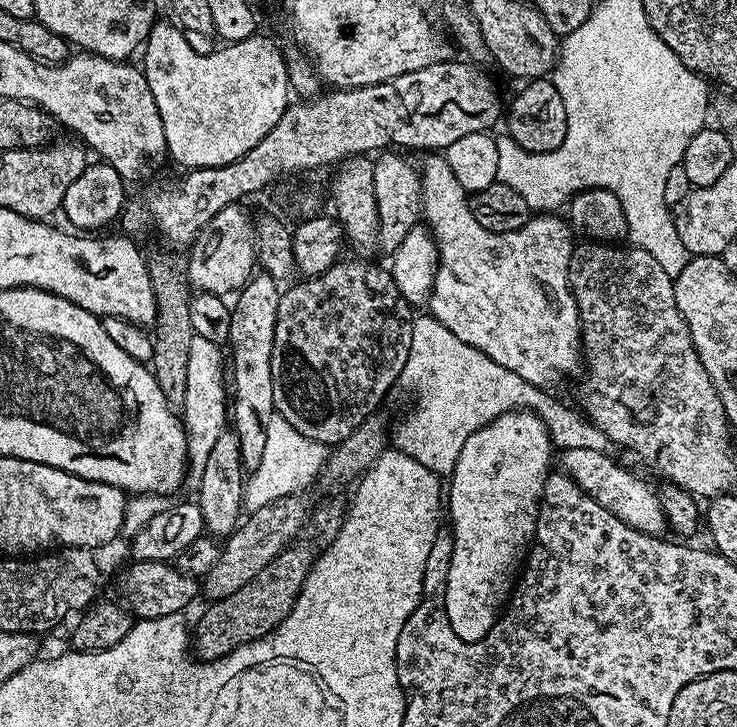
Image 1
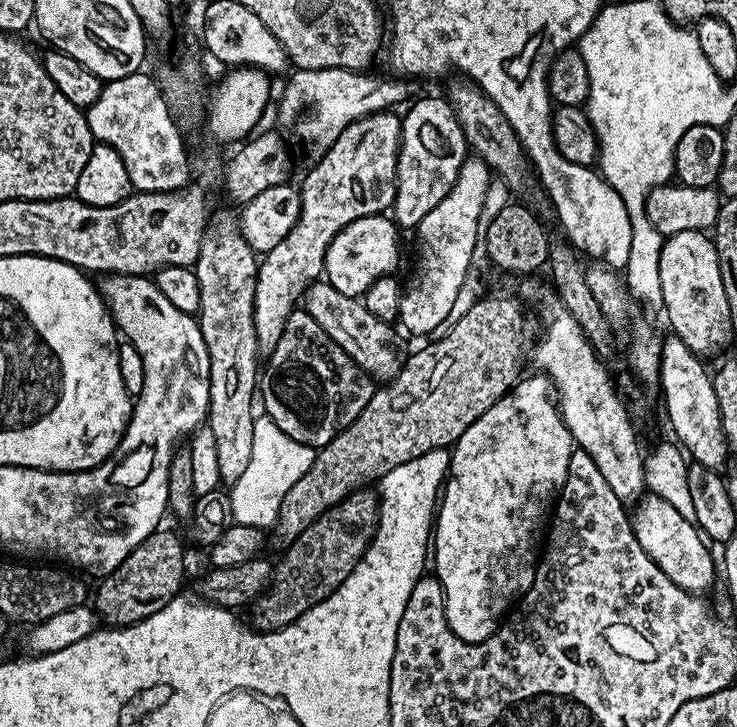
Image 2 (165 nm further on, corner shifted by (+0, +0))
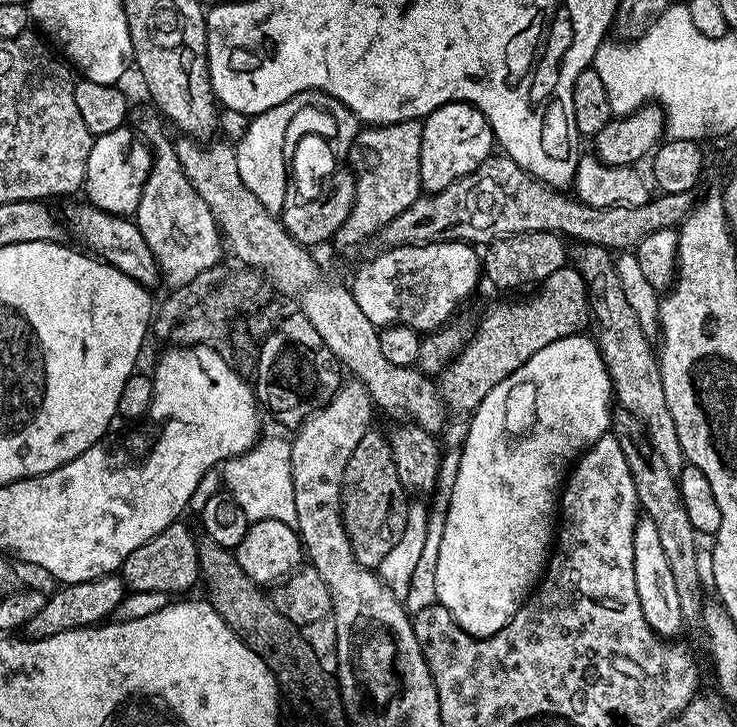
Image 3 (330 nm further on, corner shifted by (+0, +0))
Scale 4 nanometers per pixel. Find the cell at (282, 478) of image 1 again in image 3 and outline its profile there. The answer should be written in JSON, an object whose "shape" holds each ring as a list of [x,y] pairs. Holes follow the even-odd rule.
{"shape":[[[261,435],[251,448],[240,456],[233,456],[222,465],[222,484],[232,495],[234,502],[246,510],[250,522],[274,518],[295,527],[298,509],[294,506],[294,478],[290,470],[292,446],[280,436]]]}

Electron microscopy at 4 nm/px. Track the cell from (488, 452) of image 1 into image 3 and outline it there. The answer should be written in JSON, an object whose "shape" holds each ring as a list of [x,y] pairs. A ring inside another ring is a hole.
{"shape":[[[577,334],[562,338],[558,342],[550,342],[550,346],[542,346],[542,350],[534,354],[534,358],[522,362],[522,366],[518,366],[514,374],[502,378],[502,382],[498,382],[498,386],[494,386],[494,390],[490,390],[490,394],[482,398],[476,411],[471,413],[470,430],[458,452],[460,465],[456,468],[456,477],[452,480],[452,493],[448,496],[445,530],[442,532],[442,542],[439,543],[438,570],[435,571],[436,603],[450,610],[454,622],[458,622],[458,626],[462,626],[466,634],[481,638],[498,634],[498,630],[502,630],[502,626],[506,626],[510,618],[514,618],[514,614],[539,585],[548,567],[550,549],[554,544],[554,529],[558,524],[558,505],[562,495],[562,485],[565,483],[570,466],[575,465],[576,461],[587,452],[589,446],[598,442],[598,438],[602,438],[609,431],[613,404],[612,379],[604,368],[604,359],[600,357],[600,349],[595,339],[588,334]]]}

